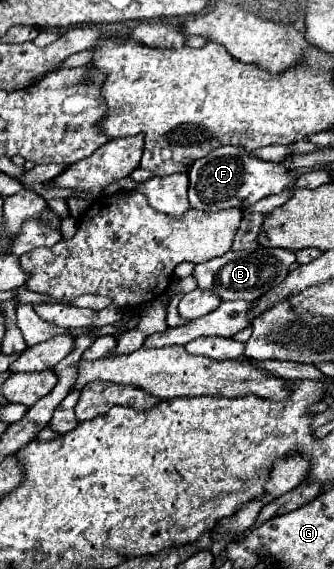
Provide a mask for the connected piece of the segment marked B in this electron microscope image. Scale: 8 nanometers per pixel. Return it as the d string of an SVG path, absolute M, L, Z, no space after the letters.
M257 247L255 251L229 251L217 259L195 265L193 277L197 279L199 289L211 289L223 301L235 301L235 299L253 301L263 293L267 293L271 287L275 287L275 283L281 283L287 277L289 265L293 261L295 253L289 249Z

